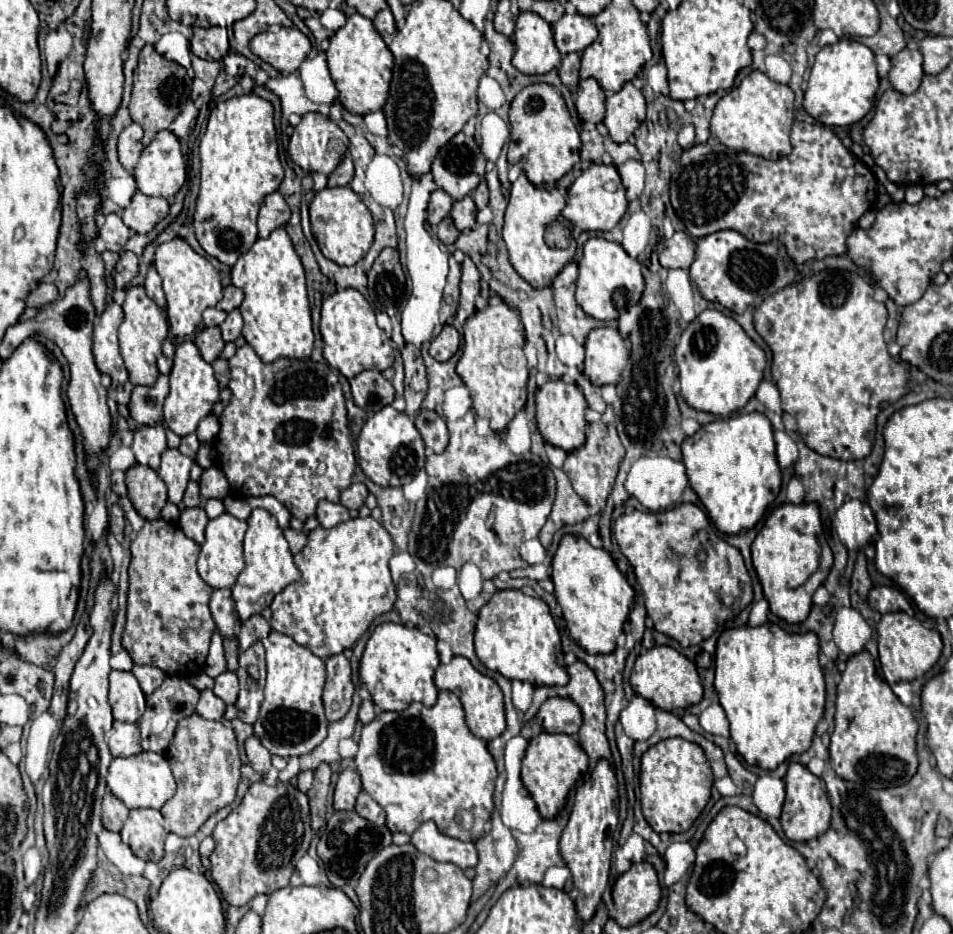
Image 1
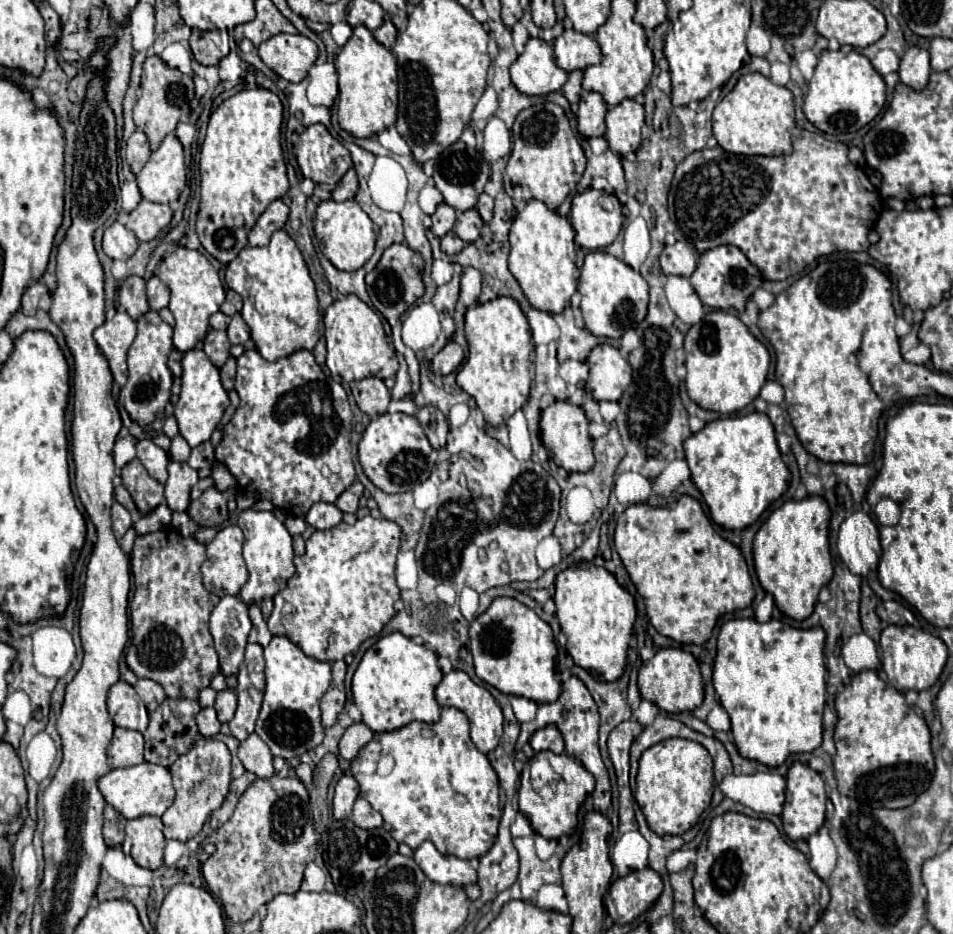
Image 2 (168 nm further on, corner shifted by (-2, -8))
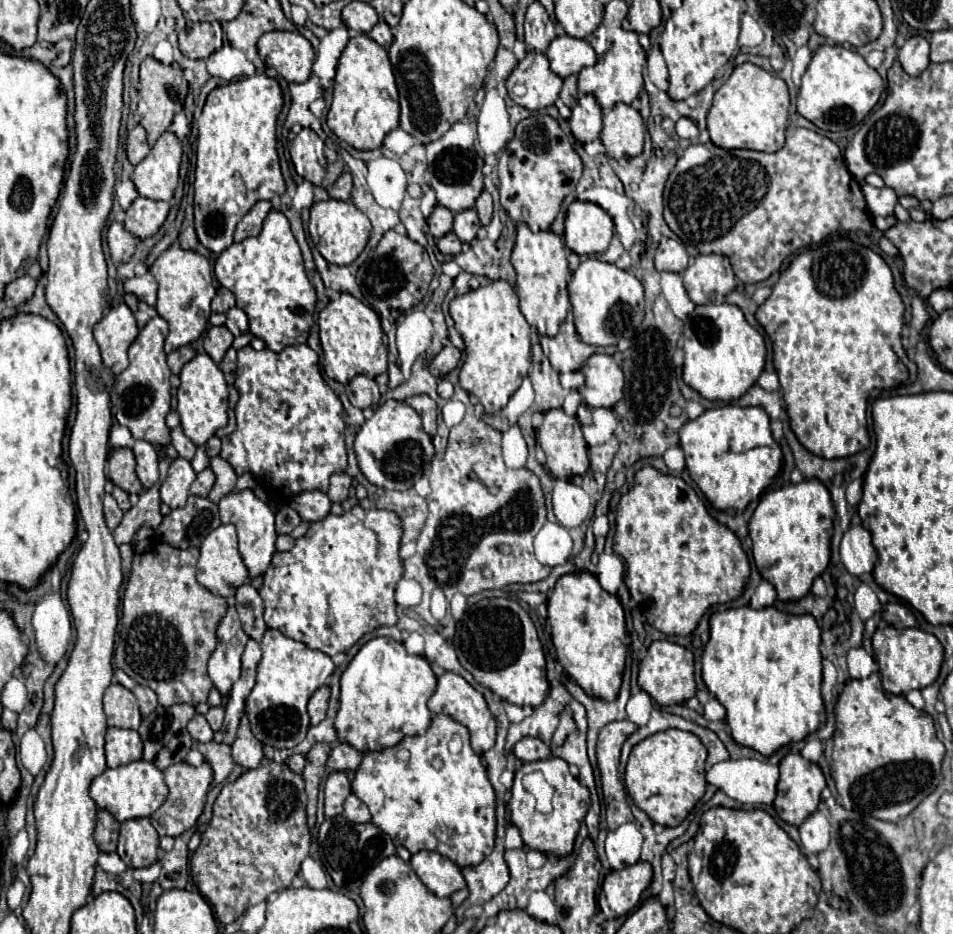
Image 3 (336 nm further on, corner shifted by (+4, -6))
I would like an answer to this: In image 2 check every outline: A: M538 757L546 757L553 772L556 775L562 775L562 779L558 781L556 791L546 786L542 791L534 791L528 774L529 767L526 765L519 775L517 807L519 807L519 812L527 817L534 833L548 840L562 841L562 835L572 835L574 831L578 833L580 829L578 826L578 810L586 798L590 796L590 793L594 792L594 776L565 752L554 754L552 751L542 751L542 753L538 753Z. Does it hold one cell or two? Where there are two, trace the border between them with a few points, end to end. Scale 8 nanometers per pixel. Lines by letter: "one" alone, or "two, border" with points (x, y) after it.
A: one

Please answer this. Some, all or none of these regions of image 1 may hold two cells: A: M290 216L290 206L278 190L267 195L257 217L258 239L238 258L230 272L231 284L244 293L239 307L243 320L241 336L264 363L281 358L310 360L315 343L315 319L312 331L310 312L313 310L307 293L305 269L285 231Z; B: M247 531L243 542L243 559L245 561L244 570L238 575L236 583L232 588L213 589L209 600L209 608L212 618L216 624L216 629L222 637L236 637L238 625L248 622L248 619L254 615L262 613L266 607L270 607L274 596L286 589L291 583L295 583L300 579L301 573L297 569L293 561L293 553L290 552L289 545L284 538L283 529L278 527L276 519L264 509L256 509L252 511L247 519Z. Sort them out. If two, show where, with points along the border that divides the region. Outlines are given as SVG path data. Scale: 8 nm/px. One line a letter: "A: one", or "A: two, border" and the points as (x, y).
A: two, border (284, 228), (279, 226), (267, 236), (258, 238)
B: two, border (231, 588), (232, 613), (238, 624)

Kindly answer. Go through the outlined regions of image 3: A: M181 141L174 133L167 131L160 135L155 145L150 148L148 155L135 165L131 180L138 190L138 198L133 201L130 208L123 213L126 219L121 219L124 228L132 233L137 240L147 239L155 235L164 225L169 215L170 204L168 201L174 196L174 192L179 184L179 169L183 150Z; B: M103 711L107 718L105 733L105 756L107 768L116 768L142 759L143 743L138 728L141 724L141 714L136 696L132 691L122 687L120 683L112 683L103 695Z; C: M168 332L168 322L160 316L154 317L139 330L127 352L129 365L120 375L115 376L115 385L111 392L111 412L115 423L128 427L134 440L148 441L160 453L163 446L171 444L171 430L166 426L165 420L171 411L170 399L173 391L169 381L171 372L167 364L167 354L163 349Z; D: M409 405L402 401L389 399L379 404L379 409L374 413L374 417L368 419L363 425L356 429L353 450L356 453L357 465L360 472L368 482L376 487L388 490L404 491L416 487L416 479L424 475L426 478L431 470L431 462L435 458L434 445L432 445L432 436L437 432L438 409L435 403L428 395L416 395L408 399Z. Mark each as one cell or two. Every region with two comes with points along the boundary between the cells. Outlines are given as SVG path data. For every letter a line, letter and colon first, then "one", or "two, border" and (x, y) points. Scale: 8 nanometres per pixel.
A: two, border (139, 196), (155, 200), (165, 200), (167, 202)
B: two, border (107, 726), (119, 726), (136, 730)
C: one
D: two, border (408, 405), (420, 418), (423, 429), (431, 436)

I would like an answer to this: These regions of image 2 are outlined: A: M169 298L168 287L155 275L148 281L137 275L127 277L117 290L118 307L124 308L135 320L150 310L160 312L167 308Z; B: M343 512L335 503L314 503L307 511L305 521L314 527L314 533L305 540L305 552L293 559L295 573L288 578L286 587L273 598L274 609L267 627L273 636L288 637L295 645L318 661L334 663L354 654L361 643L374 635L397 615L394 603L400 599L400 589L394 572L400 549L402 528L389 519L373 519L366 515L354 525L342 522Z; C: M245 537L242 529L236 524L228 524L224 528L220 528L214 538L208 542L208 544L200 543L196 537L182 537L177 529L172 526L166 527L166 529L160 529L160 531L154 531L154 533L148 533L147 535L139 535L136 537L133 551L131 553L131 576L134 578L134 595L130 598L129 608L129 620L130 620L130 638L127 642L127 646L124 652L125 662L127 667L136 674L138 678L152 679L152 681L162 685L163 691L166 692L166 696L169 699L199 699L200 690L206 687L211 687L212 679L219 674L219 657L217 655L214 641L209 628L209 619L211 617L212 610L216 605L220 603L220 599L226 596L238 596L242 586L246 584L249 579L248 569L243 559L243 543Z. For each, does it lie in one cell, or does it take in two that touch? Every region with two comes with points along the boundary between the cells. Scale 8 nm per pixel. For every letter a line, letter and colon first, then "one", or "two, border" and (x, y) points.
A: two, border (147, 281), (145, 283), (145, 293), (147, 303), (151, 309)
B: two, border (341, 522), (329, 528), (314, 530)
C: two, border (205, 544), (206, 557), (200, 567), (202, 584), (210, 592), (221, 597)

